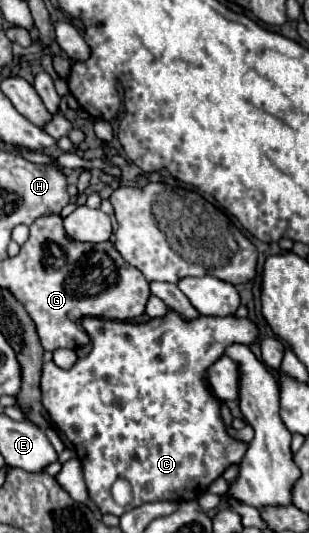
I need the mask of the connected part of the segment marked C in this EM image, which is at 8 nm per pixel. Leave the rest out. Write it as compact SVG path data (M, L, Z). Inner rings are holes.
M167 311L161 319L149 319L145 323L85 317L81 325L93 343L91 353L71 369L61 369L53 361L47 361L43 365L41 391L43 407L77 449L89 497L101 513L121 517L147 501L181 503L199 499L229 465L241 463L249 445L227 433L221 419L221 401L209 387L207 369L225 355L225 347L233 343L253 345L259 339L259 329L253 321L235 315L199 315L187 321L175 311ZM117 479L127 479L133 487L133 501L125 507L117 505L111 497L111 485Z

